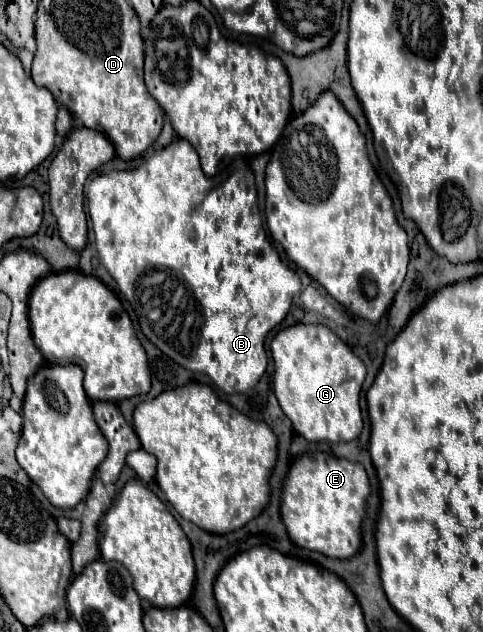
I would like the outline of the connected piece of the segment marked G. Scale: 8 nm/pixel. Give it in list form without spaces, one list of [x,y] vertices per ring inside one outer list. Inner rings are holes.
[[[294,325],[282,329],[272,339],[272,359],[274,359],[274,389],[280,401],[282,411],[292,421],[294,431],[312,443],[338,443],[352,441],[362,431],[362,415],[360,415],[360,387],[366,377],[364,363],[352,353],[352,349],[342,343],[328,327],[324,325]]]

